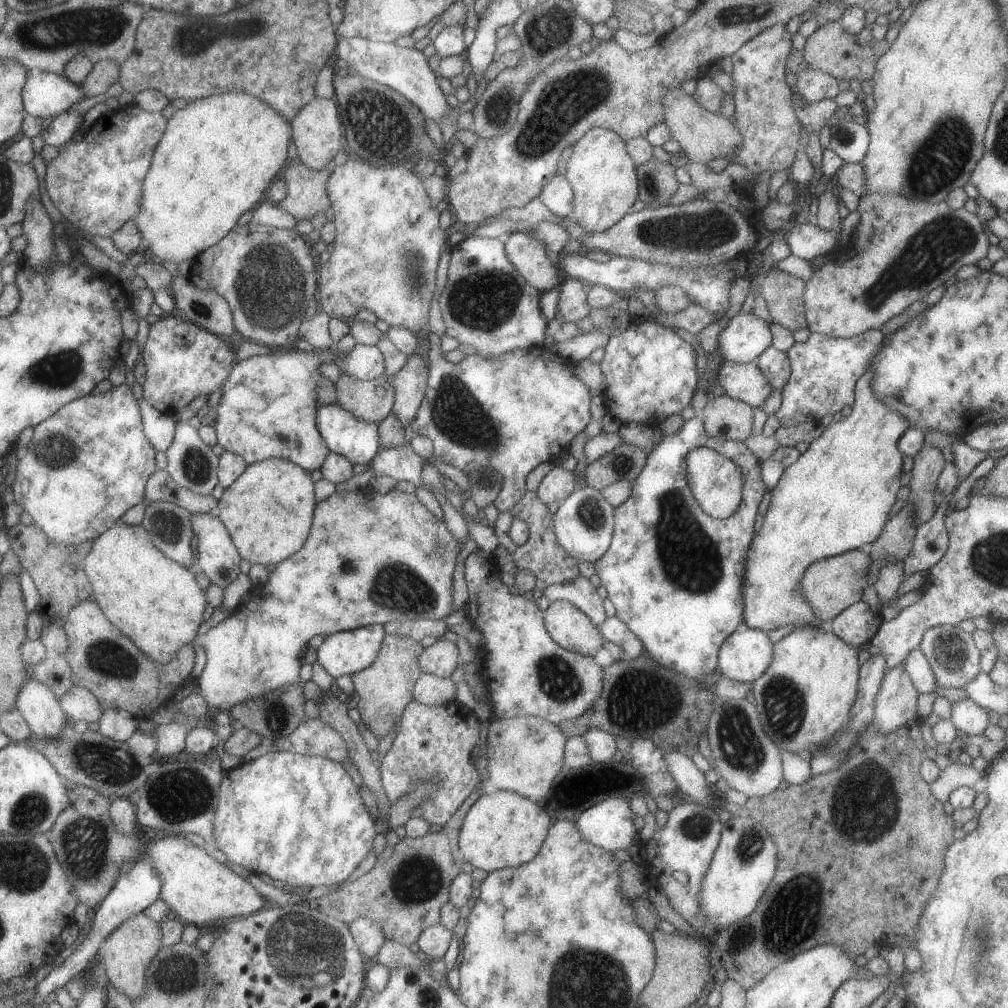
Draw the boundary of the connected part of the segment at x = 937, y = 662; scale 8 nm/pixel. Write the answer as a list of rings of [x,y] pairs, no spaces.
[[[942,625],[928,628],[924,632],[919,650],[928,658],[928,663],[936,676],[940,688],[962,689],[980,674],[981,651],[976,647],[972,633],[967,633],[958,625]]]

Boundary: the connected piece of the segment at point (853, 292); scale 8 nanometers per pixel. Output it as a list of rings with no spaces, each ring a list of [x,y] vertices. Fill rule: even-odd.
[[[870,194],[860,197],[858,211],[860,225],[855,247],[840,250],[834,258],[828,255],[828,262],[805,282],[804,306],[811,334],[846,339],[868,330],[881,330],[890,318],[946,284],[962,266],[976,265],[988,254],[989,236],[977,214],[970,214],[965,208],[952,210],[945,201],[934,204],[904,198],[902,194]]]

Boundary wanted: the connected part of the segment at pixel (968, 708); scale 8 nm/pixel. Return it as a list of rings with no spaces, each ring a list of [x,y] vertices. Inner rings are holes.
[[[968,698],[952,702],[951,722],[957,731],[973,736],[982,734],[990,725],[988,712]]]

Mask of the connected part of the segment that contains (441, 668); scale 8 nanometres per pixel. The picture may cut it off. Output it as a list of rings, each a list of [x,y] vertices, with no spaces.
[[[439,639],[426,648],[419,658],[422,673],[450,678],[460,662],[459,650],[454,642]]]

